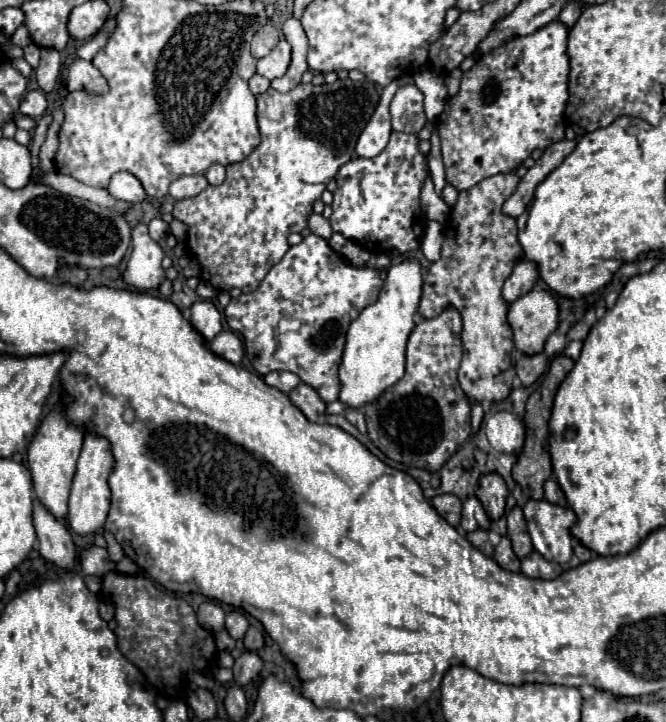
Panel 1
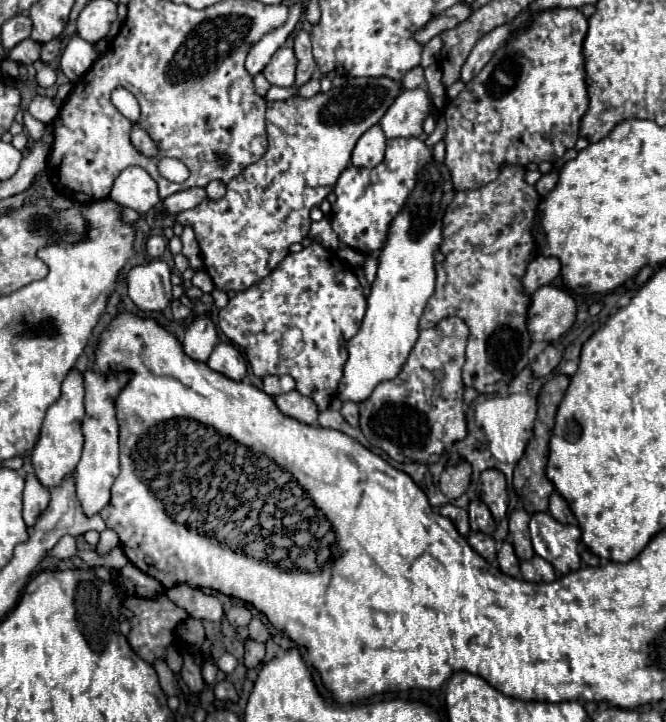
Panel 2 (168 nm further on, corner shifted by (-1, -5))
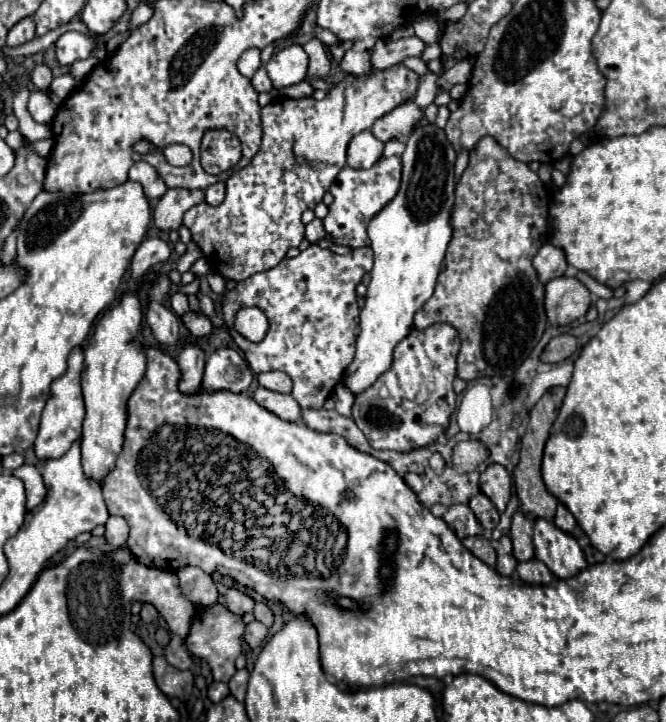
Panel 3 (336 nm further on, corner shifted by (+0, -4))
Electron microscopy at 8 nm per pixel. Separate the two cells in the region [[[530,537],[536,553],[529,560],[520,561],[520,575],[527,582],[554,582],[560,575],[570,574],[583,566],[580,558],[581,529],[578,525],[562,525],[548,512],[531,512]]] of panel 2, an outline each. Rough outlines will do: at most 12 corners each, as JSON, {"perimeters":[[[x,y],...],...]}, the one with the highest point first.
{"perimeters":[[[531,512],[536,555],[558,576],[583,566],[581,529]],[[538,555],[520,561],[524,581],[550,583],[559,577]]]}

